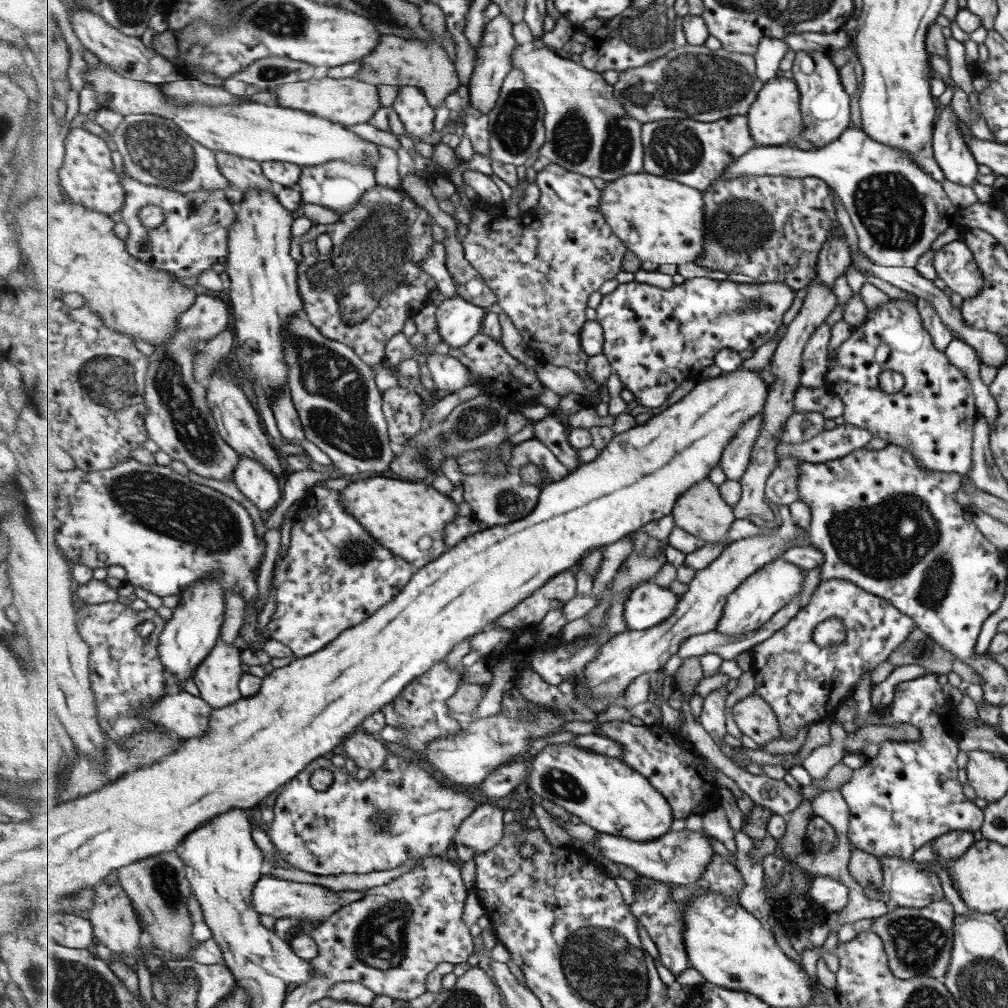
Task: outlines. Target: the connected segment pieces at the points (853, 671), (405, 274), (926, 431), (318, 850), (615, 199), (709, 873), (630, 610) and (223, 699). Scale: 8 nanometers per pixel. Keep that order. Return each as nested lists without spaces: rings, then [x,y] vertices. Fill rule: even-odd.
[[[837,578],[819,582],[804,608],[773,636],[749,650],[753,658],[751,670],[754,672],[756,692],[771,704],[773,712],[777,714],[783,736],[787,740],[795,740],[801,728],[807,728],[821,720],[821,712],[833,712],[835,702],[839,704],[845,696],[851,694],[851,684],[856,684],[862,677],[870,678],[873,668],[887,661],[889,654],[900,646],[913,628],[914,623],[893,608],[889,601],[869,594],[855,583]],[[830,619],[836,619],[844,627],[845,639],[837,645],[821,647],[817,642],[813,642],[813,630]]]
[[[377,185],[373,189],[365,193],[364,198],[361,198],[359,205],[352,208],[350,212],[346,212],[345,215],[341,216],[339,221],[331,224],[313,224],[311,228],[301,236],[302,244],[301,250],[303,254],[303,259],[299,262],[299,290],[301,295],[303,295],[303,301],[305,301],[304,313],[313,322],[313,324],[327,337],[331,340],[338,340],[353,349],[356,354],[361,357],[367,364],[381,364],[386,360],[386,350],[388,348],[388,342],[395,334],[399,334],[405,326],[405,322],[409,318],[413,318],[415,314],[419,314],[419,310],[423,310],[427,306],[427,300],[429,296],[435,290],[437,290],[437,281],[433,278],[433,275],[427,273],[419,262],[427,260],[433,256],[433,246],[435,246],[435,238],[433,238],[433,221],[431,214],[421,208],[407,192],[398,187],[383,187]],[[323,234],[328,234],[332,240],[332,248],[329,255],[321,256],[319,248],[317,248],[317,238],[323,236]]]
[[[890,299],[881,306],[866,311],[863,322],[852,329],[849,336],[834,349],[830,358],[825,384],[843,402],[842,417],[845,423],[867,430],[873,438],[883,438],[887,445],[907,450],[932,472],[967,476],[972,463],[972,426],[978,414],[973,405],[971,386],[963,372],[949,363],[944,352],[933,347],[931,337],[921,324],[921,317],[914,304],[901,299]],[[881,344],[889,348],[889,356],[883,363],[877,364],[875,350]],[[883,370],[901,374],[903,387],[899,391],[887,393],[879,388],[877,376]]]
[[[390,746],[389,756],[385,764],[379,770],[375,770],[366,780],[359,781],[355,778],[354,775],[350,775],[347,772],[347,768],[334,766],[329,759],[324,757],[313,760],[307,765],[305,770],[302,770],[291,782],[288,782],[282,788],[282,791],[279,795],[276,796],[275,805],[273,807],[274,818],[271,822],[271,825],[268,828],[268,834],[271,836],[273,843],[277,845],[279,849],[280,856],[288,862],[292,867],[299,870],[304,870],[305,872],[310,872],[313,874],[321,876],[335,876],[335,874],[367,874],[372,873],[373,871],[384,871],[384,870],[393,870],[413,859],[415,857],[428,857],[428,856],[444,856],[447,848],[454,844],[455,837],[457,836],[460,825],[464,822],[464,819],[467,819],[469,815],[473,814],[473,811],[479,808],[481,800],[478,800],[478,803],[471,798],[469,792],[458,792],[457,790],[452,790],[451,788],[443,786],[437,778],[435,778],[435,770],[427,768],[418,759],[414,759],[408,751],[405,751],[401,748],[395,748]],[[319,768],[329,768],[333,770],[333,776],[335,776],[335,781],[331,783],[329,789],[319,791],[311,785],[311,776],[315,770]]]
[[[627,174],[607,181],[602,212],[612,229],[641,261],[659,264],[697,262],[705,252],[707,234],[704,192],[676,179],[649,174]]]
[[[719,854],[713,856],[713,862],[707,866],[703,878],[697,882],[704,890],[721,892],[725,896],[741,894],[747,882],[743,880],[743,874]]]
[[[648,583],[626,600],[624,622],[629,631],[642,631],[666,622],[677,609],[680,596],[670,589]]]
[[[218,638],[209,656],[197,667],[194,674],[200,697],[216,709],[241,701],[241,676],[243,676],[241,650]]]

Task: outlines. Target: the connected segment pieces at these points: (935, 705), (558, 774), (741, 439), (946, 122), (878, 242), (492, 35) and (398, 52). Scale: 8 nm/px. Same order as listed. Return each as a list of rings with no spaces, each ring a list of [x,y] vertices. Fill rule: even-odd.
[[[926,673],[918,678],[895,684],[893,701],[885,707],[884,712],[890,720],[917,727],[921,736],[913,742],[893,740],[881,742],[876,756],[866,759],[863,766],[853,769],[849,780],[837,789],[848,806],[849,842],[874,857],[887,855],[909,860],[915,850],[938,836],[952,831],[971,834],[978,831],[982,824],[983,812],[964,796],[961,784],[956,779],[957,740],[962,733],[961,726],[955,718],[955,705],[941,693],[936,675]]]
[[[572,743],[545,746],[541,752],[530,760],[527,782],[537,795],[547,798],[551,802],[563,807],[567,812],[576,815],[585,827],[592,827],[598,832],[629,838],[629,840],[633,840],[635,842],[651,842],[653,840],[657,840],[657,838],[661,838],[664,834],[671,833],[671,826],[673,826],[673,822],[675,822],[675,815],[673,815],[673,809],[671,803],[667,801],[667,797],[665,797],[664,794],[661,794],[661,791],[657,790],[656,786],[653,786],[651,780],[641,774],[640,771],[635,770],[631,766],[627,766],[621,758],[609,758],[609,756],[603,756],[603,754],[597,754],[597,752],[589,752],[589,750],[579,748],[579,746],[574,746]]]
[[[765,412],[755,414],[745,422],[743,428],[739,428],[739,434],[728,443],[720,467],[726,480],[740,481],[748,466],[751,464],[753,445],[761,435],[761,427],[765,421]]]
[[[949,105],[938,107],[931,155],[942,170],[944,179],[971,187],[976,182],[978,164],[962,138],[962,130],[963,124],[959,123]]]
[[[849,126],[836,141],[813,151],[789,148],[787,145],[753,148],[749,154],[735,159],[725,169],[721,178],[733,180],[733,178],[765,176],[765,174],[791,178],[813,176],[826,182],[837,194],[851,219],[857,235],[857,248],[880,267],[914,268],[917,258],[930,249],[931,242],[946,228],[955,227],[953,218],[950,218],[955,207],[947,198],[940,182],[929,178],[908,155],[898,149],[889,149],[871,141],[863,131],[853,126]]]
[[[498,14],[489,20],[486,24],[485,36],[483,36],[483,46],[479,48],[479,58],[477,58],[474,76],[472,82],[468,84],[473,106],[487,116],[495,109],[501,97],[501,90],[504,90],[504,81],[514,68],[513,54],[519,44],[517,38],[513,36],[513,26],[515,24],[509,16]]]
[[[383,35],[379,45],[365,59],[360,60],[362,68],[358,71],[357,78],[377,87],[381,84],[417,86],[428,96],[433,107],[439,106],[444,104],[449,94],[454,94],[462,86],[456,64],[449,58],[443,45],[442,40],[425,44],[423,40]]]

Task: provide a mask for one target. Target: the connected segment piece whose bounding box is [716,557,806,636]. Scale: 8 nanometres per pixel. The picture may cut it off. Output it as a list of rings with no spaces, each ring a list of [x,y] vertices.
[[[783,557],[764,566],[756,574],[747,578],[735,592],[727,597],[723,615],[718,621],[717,632],[727,636],[743,636],[759,630],[769,622],[781,608],[787,606],[801,591],[806,571],[795,564],[786,562]]]

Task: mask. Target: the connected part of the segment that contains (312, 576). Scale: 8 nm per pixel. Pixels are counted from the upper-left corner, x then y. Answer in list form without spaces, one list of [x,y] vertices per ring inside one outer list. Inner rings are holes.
[[[317,483],[312,497],[303,500],[292,520],[290,545],[282,558],[277,558],[271,580],[274,586],[276,610],[272,615],[268,632],[272,638],[289,647],[299,657],[319,653],[345,630],[358,626],[373,617],[383,606],[401,593],[411,581],[415,566],[396,556],[384,544],[373,537],[357,517],[353,517],[341,501],[339,490],[325,488]]]

